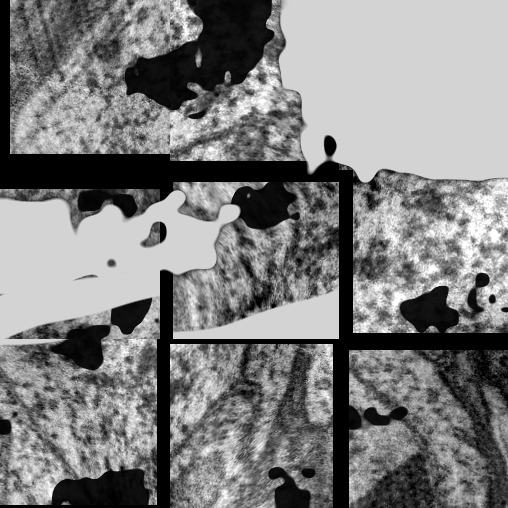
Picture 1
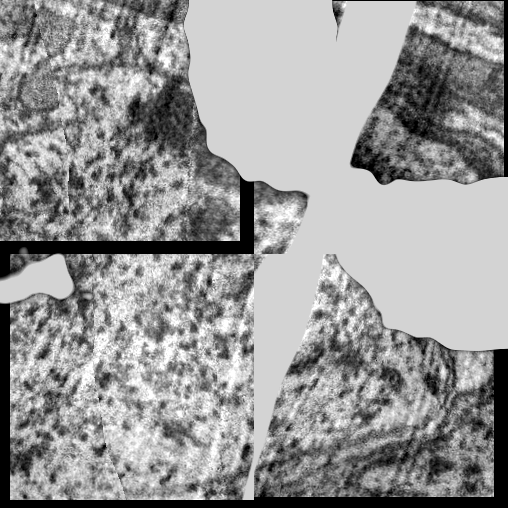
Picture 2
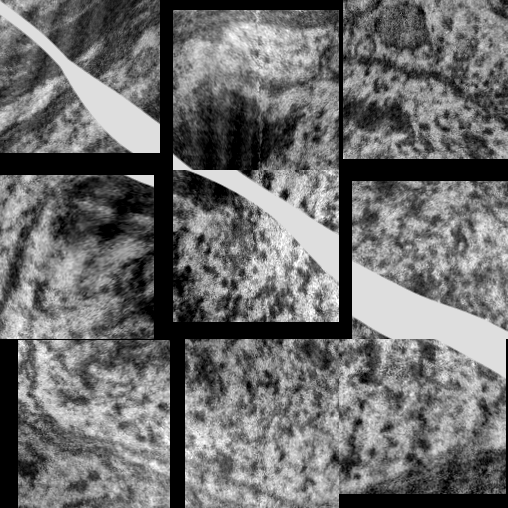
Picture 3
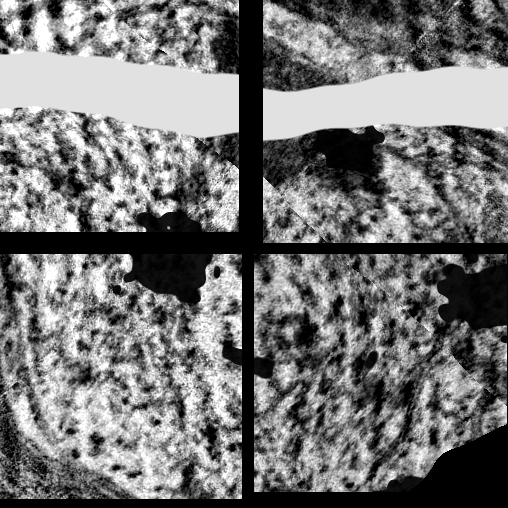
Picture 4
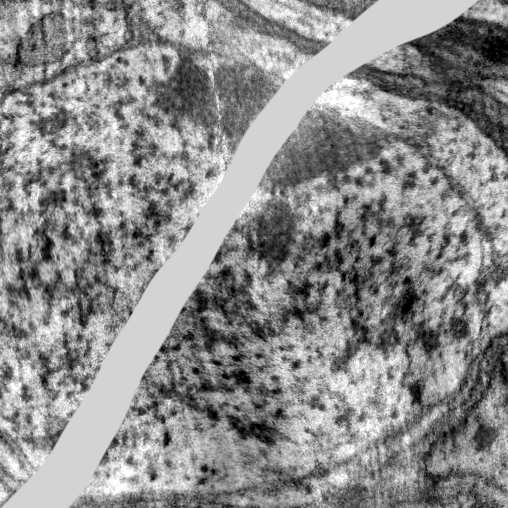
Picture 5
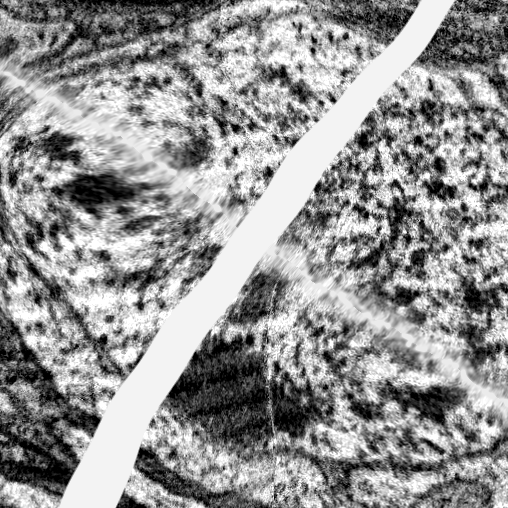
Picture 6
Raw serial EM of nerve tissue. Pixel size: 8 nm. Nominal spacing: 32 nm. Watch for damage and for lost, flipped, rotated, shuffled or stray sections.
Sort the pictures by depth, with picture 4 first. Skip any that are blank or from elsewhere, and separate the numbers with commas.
4, 2, 5, 6, 1, 3

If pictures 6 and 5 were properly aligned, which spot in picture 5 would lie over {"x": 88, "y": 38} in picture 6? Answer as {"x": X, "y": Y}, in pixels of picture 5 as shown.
{"x": 418, "y": 456}

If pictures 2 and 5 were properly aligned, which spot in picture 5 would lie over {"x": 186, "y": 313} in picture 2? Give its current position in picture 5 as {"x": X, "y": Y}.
{"x": 240, "y": 325}

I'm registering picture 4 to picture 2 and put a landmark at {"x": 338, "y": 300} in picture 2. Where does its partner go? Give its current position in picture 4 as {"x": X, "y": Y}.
{"x": 106, "y": 163}

